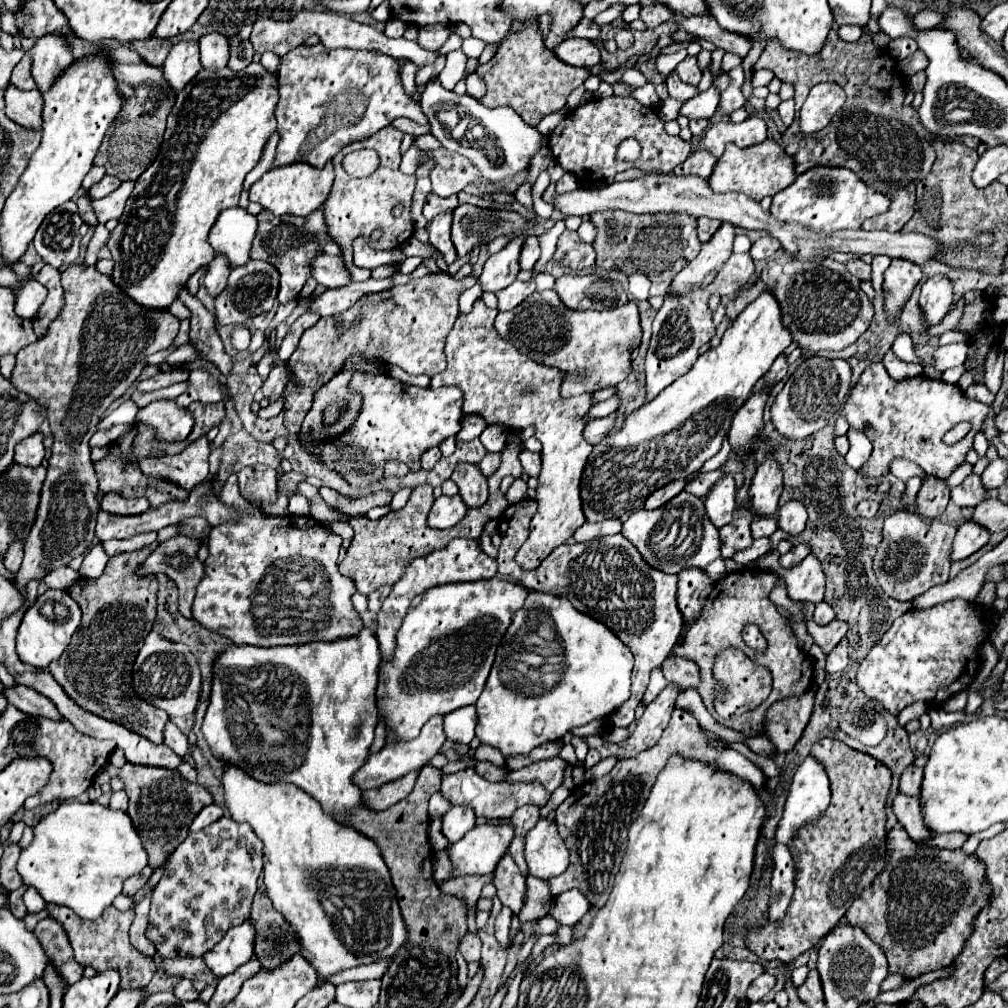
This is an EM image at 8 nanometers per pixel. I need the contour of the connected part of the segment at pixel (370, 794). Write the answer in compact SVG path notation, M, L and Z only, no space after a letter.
M410 772L394 782L388 782L380 788L374 788L374 790L366 790L364 792L364 806L374 810L374 812L382 812L386 808L390 808L392 804L400 802L402 798L406 798L410 794L410 790L414 788L414 782L418 778L418 772Z

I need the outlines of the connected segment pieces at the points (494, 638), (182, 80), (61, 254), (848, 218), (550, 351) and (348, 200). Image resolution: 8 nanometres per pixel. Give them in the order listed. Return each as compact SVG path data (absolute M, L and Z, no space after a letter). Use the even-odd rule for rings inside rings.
M494 576L490 580L434 586L410 604L396 636L394 656L392 660L382 660L378 668L376 704L378 718L386 722L386 742L406 742L410 738L416 738L426 720L430 720L432 716L444 716L448 712L454 712L454 708L476 704L478 696L484 690L496 648L500 646L502 636L510 626L512 614L522 608L528 592L530 590L522 588L520 584L498 580Z
M178 42L172 46L170 54L162 64L162 72L168 84L180 92L202 68L200 64L200 50L196 42Z
M72 200L50 212L34 236L34 248L40 258L52 268L74 264L80 250L80 226L82 218Z
M812 168L796 178L794 184L784 188L772 198L770 212L774 218L784 222L800 222L810 226L820 234L834 234L838 230L850 228L858 230L862 220L884 214L890 206L890 200L874 192L874 188L866 186L862 180L856 178L854 172L848 168Z
M552 288L534 292L510 312L498 312L496 330L530 360L564 372L566 378L562 378L562 396L566 398L584 392L592 394L596 390L620 384L630 374L630 354L642 340L638 306L634 302L602 312L574 312L562 304L560 296ZM556 336L560 338L558 350Z
M386 126L366 140L348 144L332 160L334 170L336 170L336 180L334 180L332 194L330 194L330 198L326 200L326 206L324 206L324 220L326 220L328 232L330 232L330 240L334 240L340 246L344 266L354 280L368 280L370 278L370 270L360 270L352 264L352 242L354 242L356 236L368 238L368 242L374 250L398 248L412 236L414 226L410 222L410 204L412 204L412 192L414 192L414 186L416 186L416 180L414 180L414 176L404 176L398 168L400 160L402 160L402 156L400 156L402 138L404 138L404 132L400 132L394 126ZM360 148L372 148L380 156L380 168L368 178L352 178L342 168L342 158L346 154L354 152L354 150L360 150ZM396 204L404 206L400 216L392 214L392 208ZM374 230L382 232L382 236L378 240L370 240L370 234Z

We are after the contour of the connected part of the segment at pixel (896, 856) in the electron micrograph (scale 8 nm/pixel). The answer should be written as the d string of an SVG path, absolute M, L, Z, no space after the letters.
M896 824L888 834L886 866L874 878L874 884L862 892L846 912L848 924L860 926L868 938L878 944L888 958L888 974L902 974L904 978L918 978L930 970L946 968L962 952L966 940L972 936L978 912L990 900L990 884L986 884L986 868L976 854L964 854L962 848L938 850L910 840L906 830Z

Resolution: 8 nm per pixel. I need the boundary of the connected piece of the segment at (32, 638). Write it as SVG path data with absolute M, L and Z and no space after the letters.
M48 590L26 610L22 618L22 624L16 636L18 658L24 664L46 668L50 662L62 656L78 626L80 626L80 606L68 596L66 590Z

